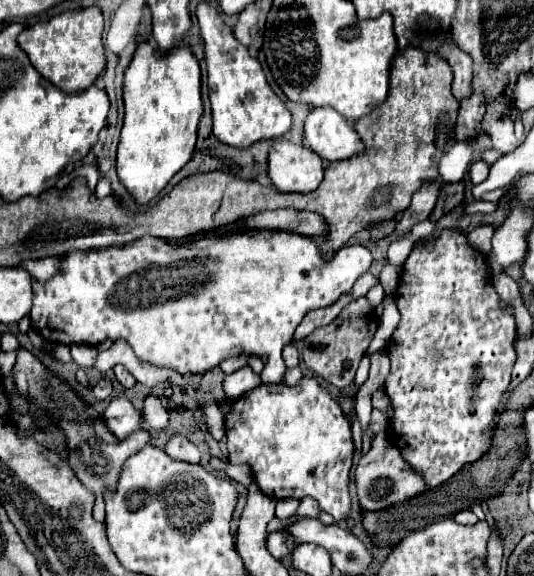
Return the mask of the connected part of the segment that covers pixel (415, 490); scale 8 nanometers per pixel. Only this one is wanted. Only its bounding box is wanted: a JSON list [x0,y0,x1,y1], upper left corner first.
[356,433,426,511]

